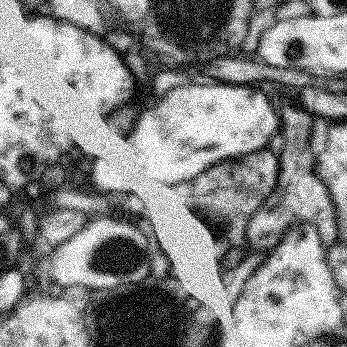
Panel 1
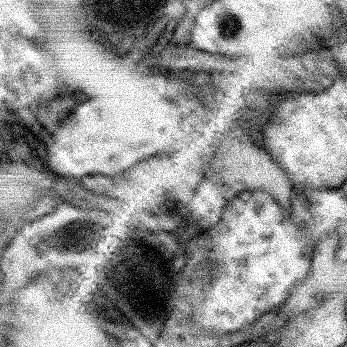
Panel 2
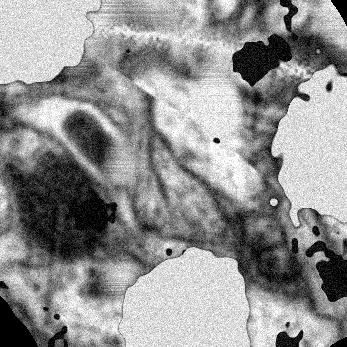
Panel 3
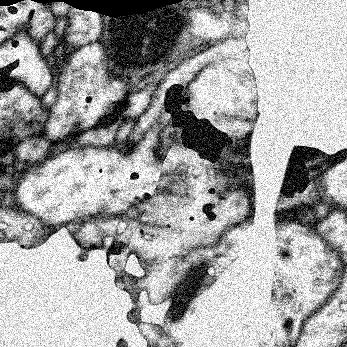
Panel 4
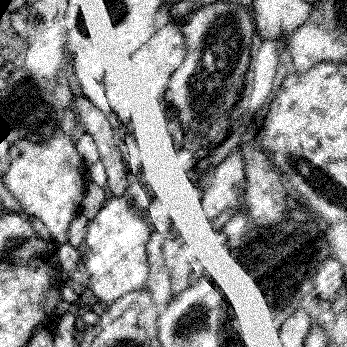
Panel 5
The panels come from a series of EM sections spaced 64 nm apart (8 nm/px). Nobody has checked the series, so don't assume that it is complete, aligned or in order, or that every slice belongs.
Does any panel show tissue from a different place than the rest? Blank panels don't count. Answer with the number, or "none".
none

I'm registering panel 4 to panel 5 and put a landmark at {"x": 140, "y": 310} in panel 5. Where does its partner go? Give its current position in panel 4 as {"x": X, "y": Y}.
{"x": 23, "y": 236}

